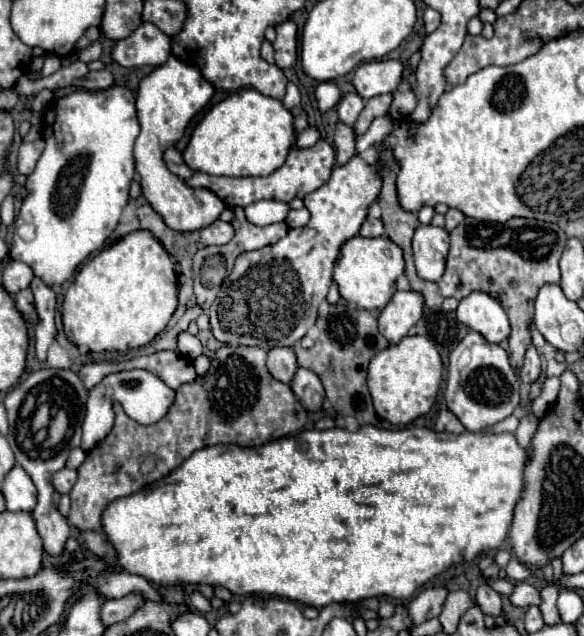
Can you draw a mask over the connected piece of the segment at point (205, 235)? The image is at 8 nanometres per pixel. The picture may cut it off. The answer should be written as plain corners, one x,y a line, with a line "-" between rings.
217,219
217,223
201,229
201,243
203,245
225,245
233,239
235,229
231,223

